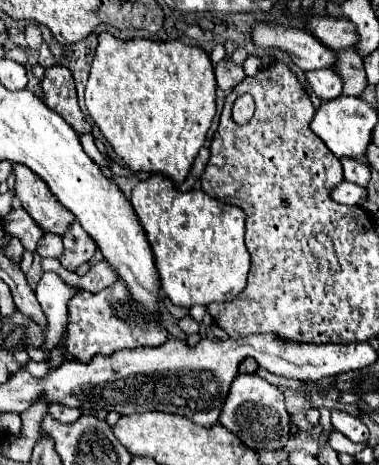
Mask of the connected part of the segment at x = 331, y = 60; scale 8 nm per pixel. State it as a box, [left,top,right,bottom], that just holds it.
[252,23,338,71]

